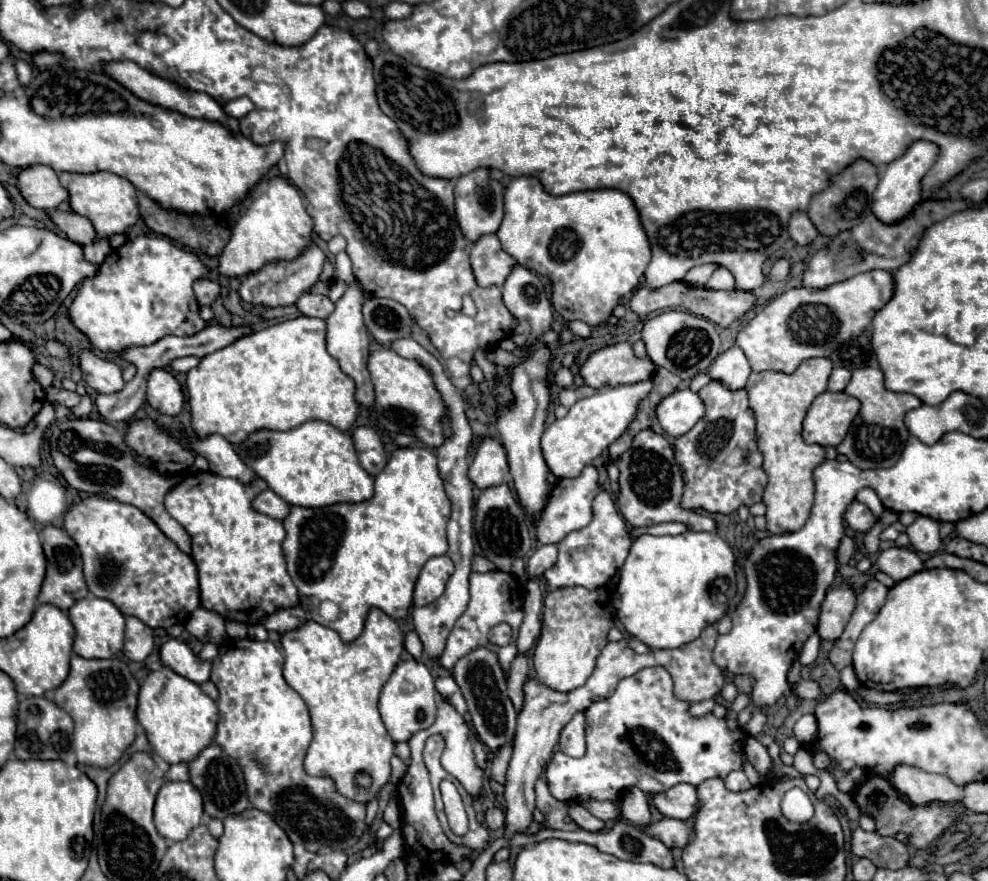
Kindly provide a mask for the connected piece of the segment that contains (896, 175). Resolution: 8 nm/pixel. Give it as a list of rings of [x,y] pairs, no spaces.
[[[916,140],[912,144],[908,144],[906,152],[892,160],[890,164],[886,164],[886,168],[880,174],[880,184],[874,192],[874,202],[872,202],[872,212],[876,214],[878,220],[890,224],[896,222],[898,218],[906,216],[912,212],[912,208],[916,208],[916,204],[920,204],[922,200],[922,178],[926,176],[926,172],[932,168],[932,164],[938,160],[940,156],[940,148],[934,142],[928,140]]]

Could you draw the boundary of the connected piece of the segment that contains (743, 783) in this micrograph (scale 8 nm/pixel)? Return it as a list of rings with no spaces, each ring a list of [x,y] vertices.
[[[734,772],[734,774],[730,774],[728,780],[726,780],[726,788],[732,790],[732,792],[744,792],[744,790],[752,788],[752,784],[750,784],[750,780],[746,778],[744,772]]]

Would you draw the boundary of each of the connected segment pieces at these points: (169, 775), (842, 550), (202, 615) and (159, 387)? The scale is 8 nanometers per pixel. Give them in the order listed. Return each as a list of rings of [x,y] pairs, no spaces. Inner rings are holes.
[[[186,762],[172,764],[166,772],[166,780],[186,780],[186,778],[188,778],[188,764]]]
[[[844,536],[844,538],[842,538],[842,542],[840,542],[840,548],[838,548],[840,562],[842,562],[842,564],[844,564],[844,562],[848,562],[848,560],[850,560],[850,556],[852,556],[852,552],[854,552],[854,542],[852,542],[852,538],[850,538],[850,536]]]
[[[196,608],[196,612],[192,612],[192,616],[186,622],[186,630],[202,640],[202,642],[212,642],[216,646],[220,646],[224,642],[226,634],[226,620],[210,610],[204,608]]]
[[[154,370],[148,378],[148,392],[146,392],[146,402],[168,416],[180,414],[184,406],[184,396],[178,380],[168,372],[168,370]]]

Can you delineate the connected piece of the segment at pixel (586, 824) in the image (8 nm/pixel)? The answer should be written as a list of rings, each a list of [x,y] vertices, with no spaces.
[[[570,802],[568,806],[570,806],[570,810],[568,810],[570,818],[572,818],[580,828],[584,828],[584,830],[588,830],[588,832],[602,832],[602,830],[606,828],[606,824],[604,824],[602,820],[596,820],[596,816],[592,816],[584,806],[580,806],[580,804],[576,804],[576,802]]]

